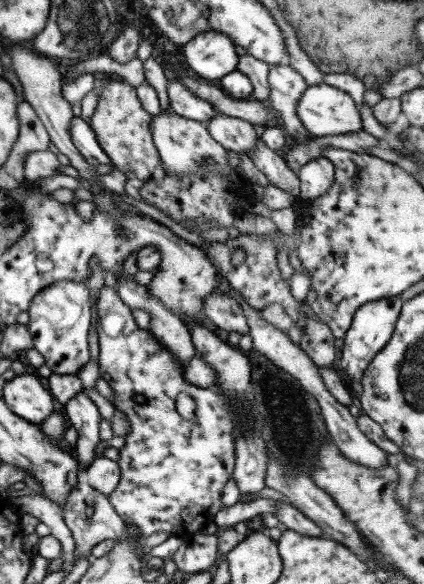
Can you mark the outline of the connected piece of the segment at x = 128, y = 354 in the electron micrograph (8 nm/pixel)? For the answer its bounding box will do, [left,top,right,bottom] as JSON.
[94,284,235,537]

